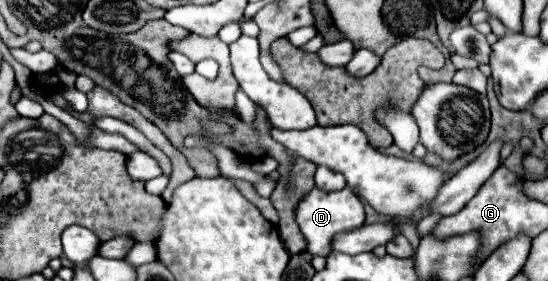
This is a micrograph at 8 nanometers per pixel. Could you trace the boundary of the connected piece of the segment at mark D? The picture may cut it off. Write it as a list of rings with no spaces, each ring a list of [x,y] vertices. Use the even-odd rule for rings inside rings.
[[[347,186],[337,192],[325,192],[321,188],[313,188],[307,196],[303,196],[295,206],[295,222],[301,230],[301,234],[307,240],[307,252],[311,256],[327,256],[331,252],[331,240],[341,234],[349,232],[353,228],[363,226],[365,222],[365,210],[355,192]]]

